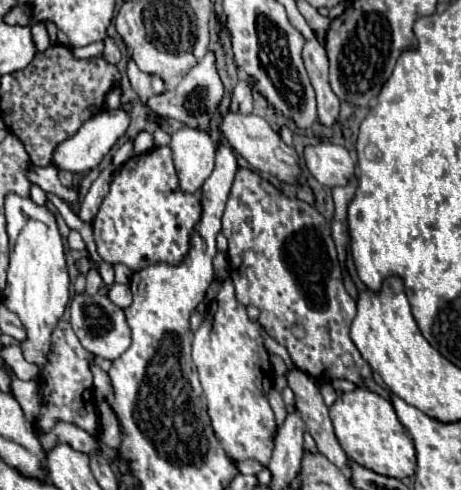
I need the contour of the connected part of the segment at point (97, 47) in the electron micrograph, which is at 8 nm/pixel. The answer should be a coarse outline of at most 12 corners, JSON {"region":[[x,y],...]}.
{"region":[[103,41],[85,47],[72,48],[77,59],[90,59],[102,55]]}

